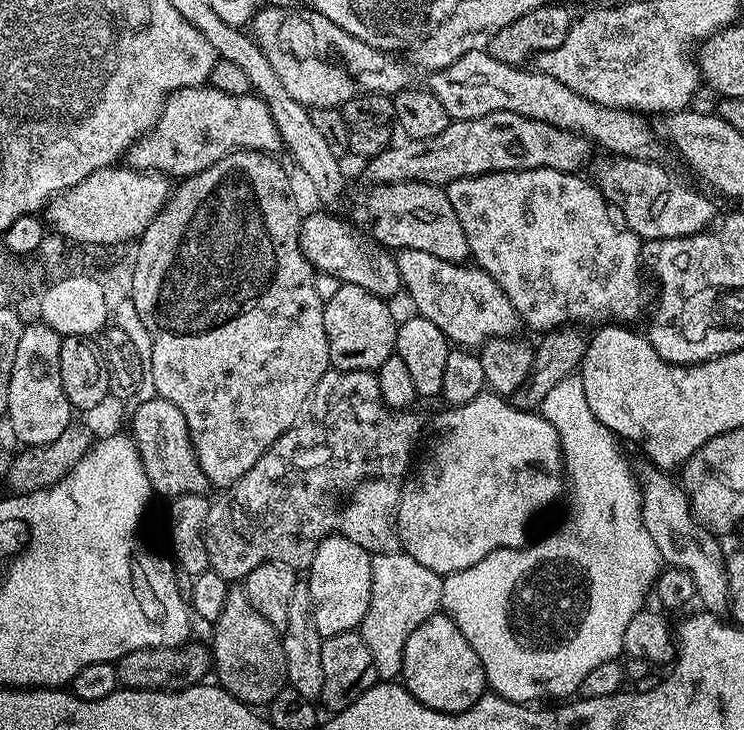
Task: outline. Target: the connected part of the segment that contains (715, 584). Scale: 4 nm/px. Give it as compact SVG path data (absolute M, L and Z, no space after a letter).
M644 462L638 472L640 485L640 509L644 519L644 528L654 538L654 546L658 546L660 559L665 565L681 568L694 578L696 600L707 611L713 614L724 614L728 606L728 566L726 552L720 549L721 542L707 529L701 527L693 516L692 505L684 488L675 480L668 480L655 464Z

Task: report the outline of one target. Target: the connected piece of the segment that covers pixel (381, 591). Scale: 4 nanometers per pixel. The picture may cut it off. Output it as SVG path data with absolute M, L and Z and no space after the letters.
M401 550L390 554L378 554L372 557L372 589L370 590L370 606L366 610L366 618L362 618L359 633L370 649L370 658L374 658L374 670L377 677L384 682L392 682L399 677L402 670L402 654L406 650L406 641L410 634L426 622L426 618L437 615L444 603L444 582L441 573L422 566L413 556Z

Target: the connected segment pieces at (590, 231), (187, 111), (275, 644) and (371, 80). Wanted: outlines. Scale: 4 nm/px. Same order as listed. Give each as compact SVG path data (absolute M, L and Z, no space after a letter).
M535 168L534 170L522 170L521 172L488 172L485 176L467 176L458 178L453 184L447 185L446 191L450 198L450 206L454 206L454 214L458 214L458 222L462 222L462 230L466 234L466 242L471 259L479 267L492 276L494 282L512 300L514 310L520 316L525 325L537 328L537 333L551 332L554 328L565 326L603 326L609 322L619 322L625 326L631 325L631 320L636 320L644 312L644 284L640 281L642 273L642 261L640 250L642 241L639 236L626 226L618 223L613 209L595 183L583 180L583 175L575 172L559 172L549 168Z
M201 86L172 93L164 101L156 126L128 149L126 160L132 168L142 172L187 178L242 148L269 154L281 151L280 131L270 110L255 94L235 96L222 94L222 90L211 86Z
M242 586L229 587L226 594L226 606L222 606L222 614L218 614L218 618L214 621L214 628L216 633L213 634L212 640L210 639L210 651L212 654L212 662L214 665L214 676L218 681L220 687L225 688L234 698L238 698L244 704L249 706L267 706L271 704L272 699L282 691L288 684L288 675L286 674L286 654L284 653L284 642L281 633L274 630L274 626L270 626L270 622L266 622L266 618L262 618L262 614L258 614L258 610L254 610L250 598L246 598L246 590Z
M264 6L250 23L250 35L282 78L294 102L313 108L340 108L356 96L379 94L391 97L409 87L408 72L395 55L379 52L358 38L346 34L342 26L314 11Z

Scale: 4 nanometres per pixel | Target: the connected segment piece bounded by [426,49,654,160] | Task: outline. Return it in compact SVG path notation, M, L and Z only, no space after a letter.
M486 50L470 51L458 58L458 62L450 62L450 66L437 68L431 73L432 76L426 81L427 87L436 95L438 102L446 106L446 114L452 120L473 120L484 117L486 114L496 112L508 112L522 114L531 120L544 121L548 125L558 126L576 135L586 136L589 141L606 148L610 153L617 156L630 157L633 160L644 160L653 157L654 140L650 131L646 130L647 120L641 113L631 112L623 108L602 107L601 104L590 102L574 92L565 83L558 82L544 72L513 66L508 63L498 62Z

